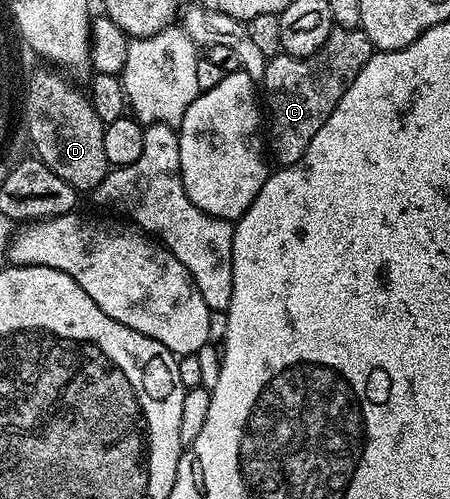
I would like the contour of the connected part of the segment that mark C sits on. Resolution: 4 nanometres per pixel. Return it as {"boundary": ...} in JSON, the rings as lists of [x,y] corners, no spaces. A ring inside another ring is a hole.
{"boundary":[[[333,26],[322,49],[310,57],[299,59],[281,53],[265,62],[262,103],[266,108],[266,147],[280,167],[292,167],[303,157],[310,141],[314,141],[314,133],[326,125],[326,117],[342,101],[342,93],[350,89],[372,54],[370,37],[359,27]]]}

